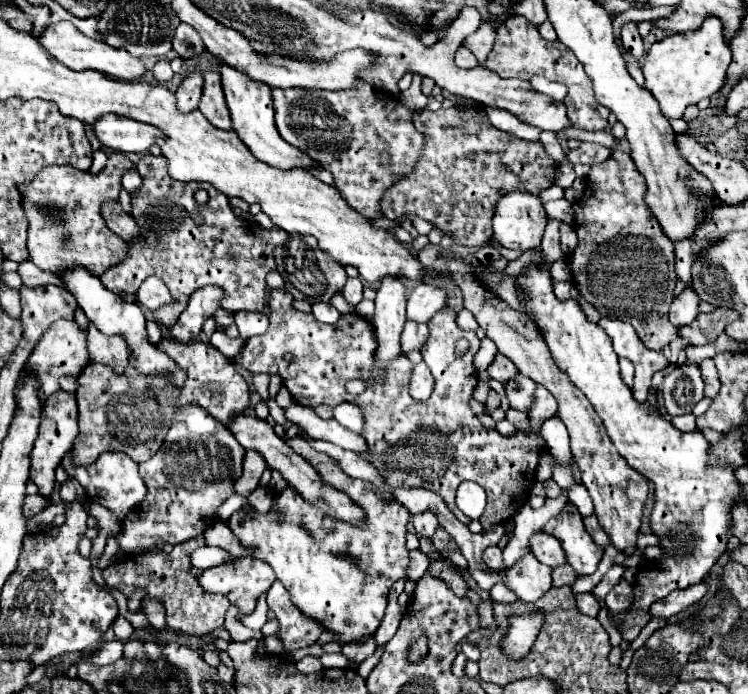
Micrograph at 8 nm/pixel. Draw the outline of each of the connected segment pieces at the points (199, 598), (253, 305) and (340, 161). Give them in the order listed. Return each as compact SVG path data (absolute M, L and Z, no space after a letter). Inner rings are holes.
M204 536L188 540L186 544L174 546L170 554L138 554L138 556L122 556L118 562L110 564L104 570L104 580L112 588L118 588L124 596L130 596L136 588L146 588L148 596L160 598L166 606L166 624L174 630L192 636L206 636L216 628L224 626L226 610L230 602L222 594L202 592L196 576L190 574L190 552L194 548L204 546Z
M142 156L138 162L138 172L142 176L142 186L132 196L130 214L136 220L140 238L136 242L128 242L126 258L100 276L102 284L116 294L126 292L136 296L144 278L162 278L174 302L160 306L152 316L158 324L168 328L174 320L178 320L180 312L184 312L192 292L208 284L224 290L224 298L220 300L224 310L262 312L268 290L266 274L276 270L272 252L276 246L284 246L290 240L288 232L282 232L282 228L276 226L266 230L254 220L236 218L228 206L228 198L222 196L222 192L218 192L212 184L198 184L198 188L204 188L210 194L208 204L198 206L194 202L196 184L170 180L166 160L162 160L162 156ZM196 214L202 216L200 224L194 220Z
M356 84L348 90L306 90L306 88L288 88L288 90L272 90L274 112L276 112L276 128L288 144L294 144L298 150L308 154L314 160L322 160L326 170L334 176L338 192L346 198L346 202L366 218L380 218L382 212L378 208L382 194L398 182L398 178L412 172L418 156L424 148L422 134L416 132L410 116L412 112L392 94L378 92L370 88L370 84Z

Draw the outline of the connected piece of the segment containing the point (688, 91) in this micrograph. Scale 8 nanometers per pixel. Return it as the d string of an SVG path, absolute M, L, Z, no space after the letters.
M708 18L704 20L700 30L678 36L674 34L650 46L648 54L642 60L642 72L646 80L644 86L658 100L660 110L668 120L682 118L684 110L690 104L698 104L702 98L710 98L714 92L720 90L730 62L732 56L730 48L724 42L720 20Z

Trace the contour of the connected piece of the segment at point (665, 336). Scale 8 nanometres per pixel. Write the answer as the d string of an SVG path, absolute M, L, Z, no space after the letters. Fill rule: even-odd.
M620 140L616 144L610 160L592 166L586 188L588 190L584 192L584 198L578 202L582 206L578 206L578 216L574 222L578 234L578 246L570 254L574 284L578 292L592 306L596 306L602 316L610 320L620 318L630 322L646 348L662 350L676 338L676 326L672 326L668 320L670 300L674 298L676 286L674 244L668 240L668 236L664 236L662 226L658 224L658 220L654 220L644 202L646 184L640 172L634 168L634 162L630 158L630 144L626 140Z

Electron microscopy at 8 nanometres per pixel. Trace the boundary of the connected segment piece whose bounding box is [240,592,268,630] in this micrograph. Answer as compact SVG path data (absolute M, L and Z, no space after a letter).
M264 592L264 594L260 594L260 598L258 598L256 610L254 610L252 614L248 614L248 616L242 616L240 622L242 622L244 626L252 628L252 630L260 630L260 628L266 624L266 612L268 612L268 604L266 604L266 592Z

